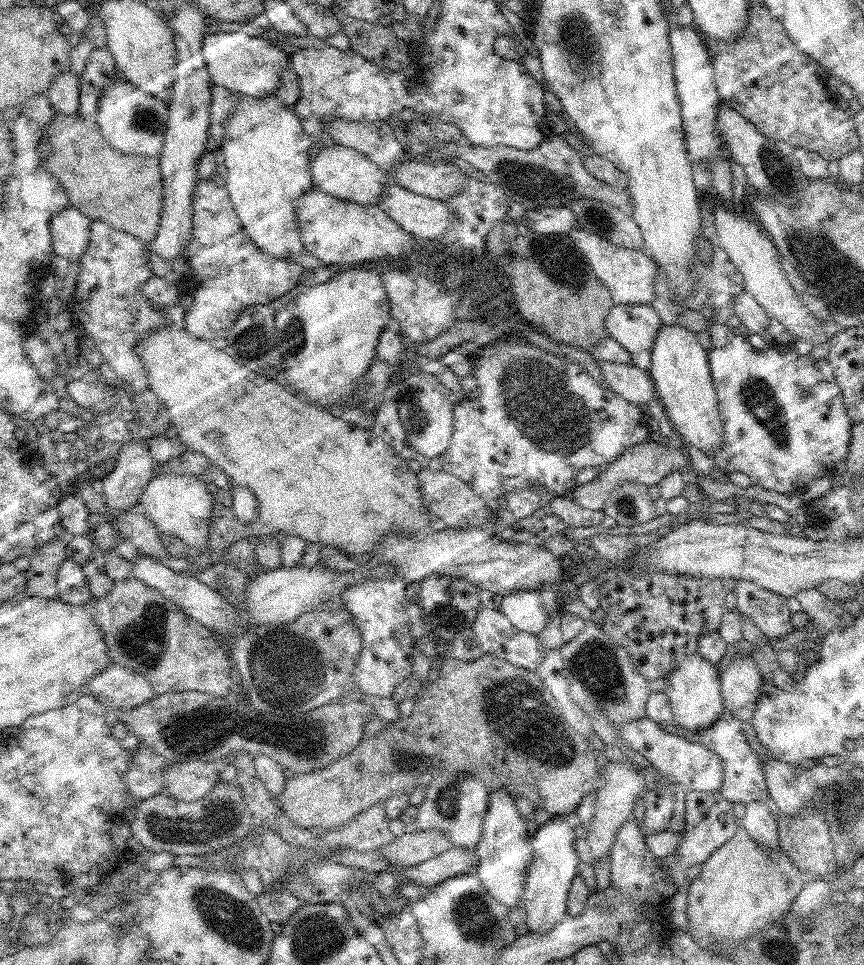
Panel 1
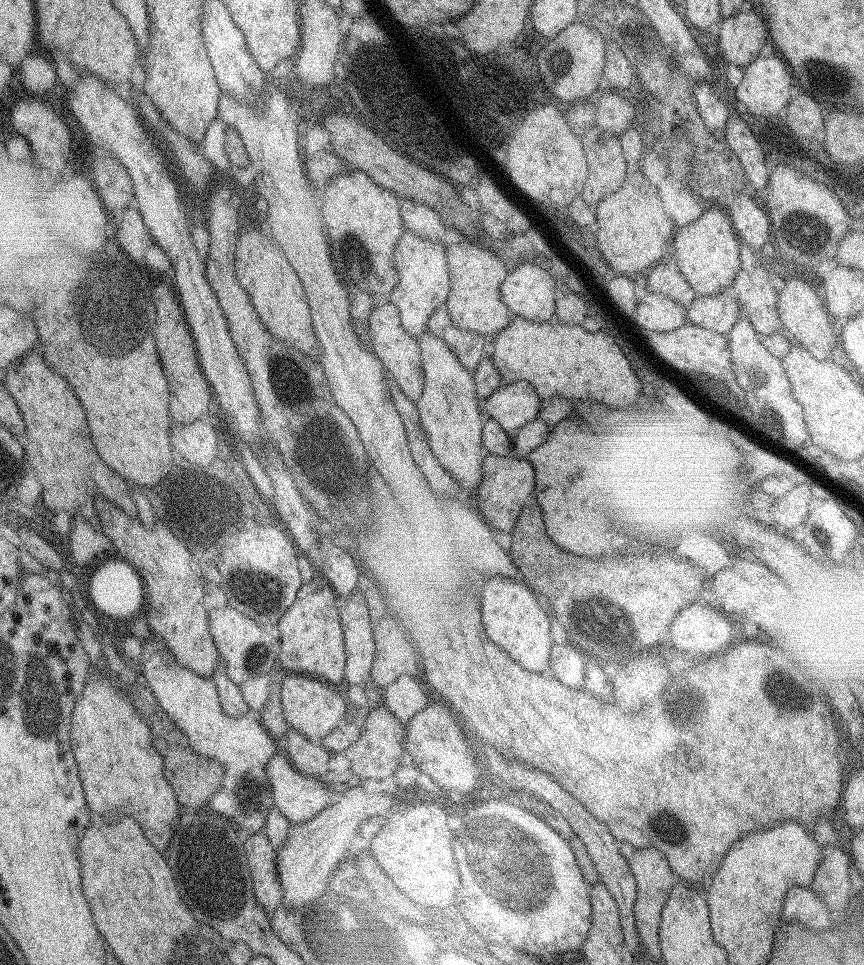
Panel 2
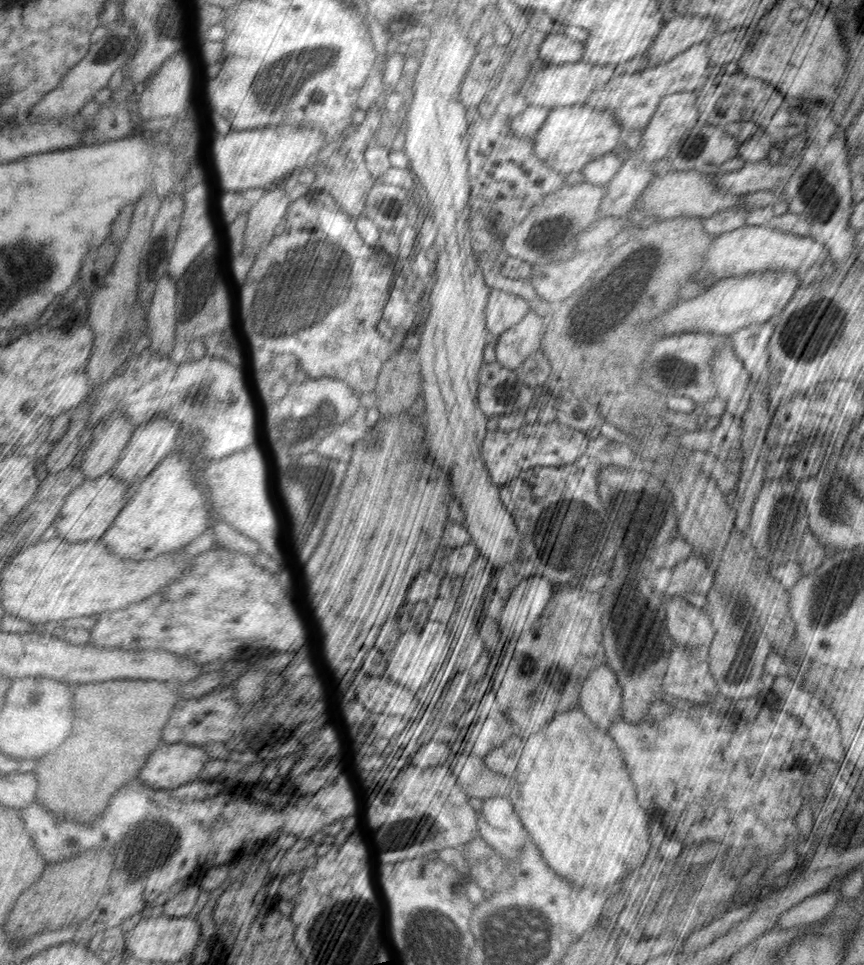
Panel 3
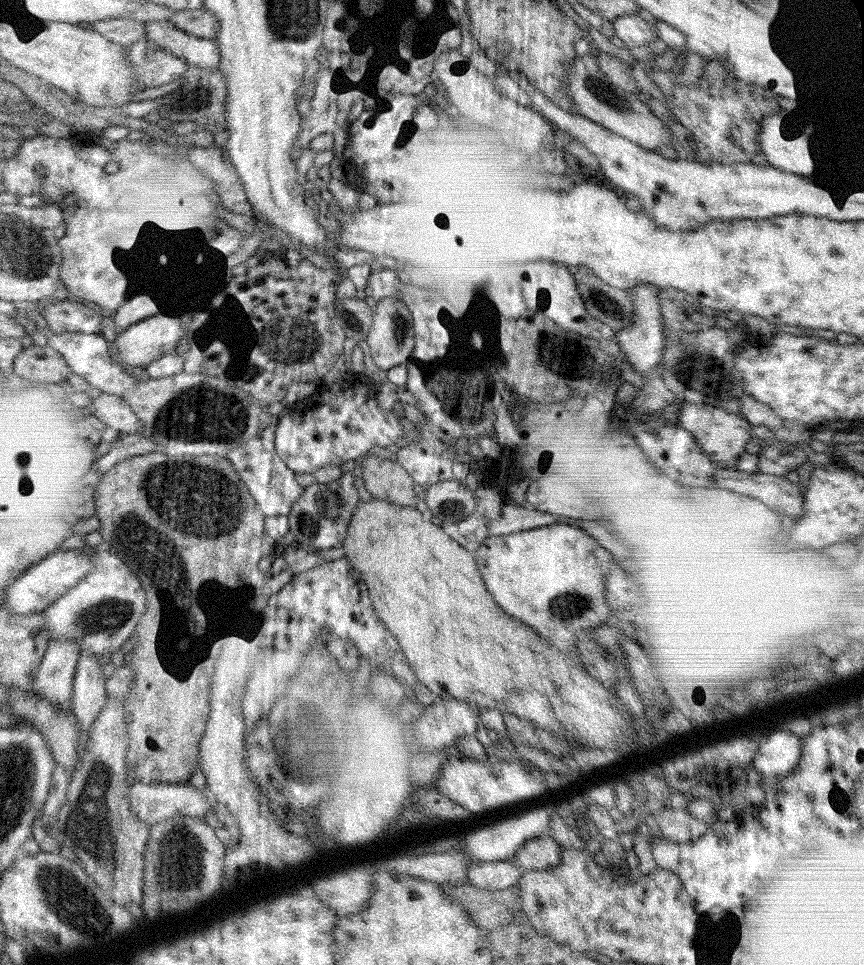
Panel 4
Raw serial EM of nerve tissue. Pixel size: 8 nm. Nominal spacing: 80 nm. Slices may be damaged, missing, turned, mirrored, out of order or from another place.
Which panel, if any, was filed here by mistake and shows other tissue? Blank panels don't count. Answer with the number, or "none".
2

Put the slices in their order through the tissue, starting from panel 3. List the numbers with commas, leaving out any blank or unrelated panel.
3, 1, 4

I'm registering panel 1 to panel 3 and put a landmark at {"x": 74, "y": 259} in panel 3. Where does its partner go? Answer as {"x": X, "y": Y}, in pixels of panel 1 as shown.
{"x": 595, "y": 130}

